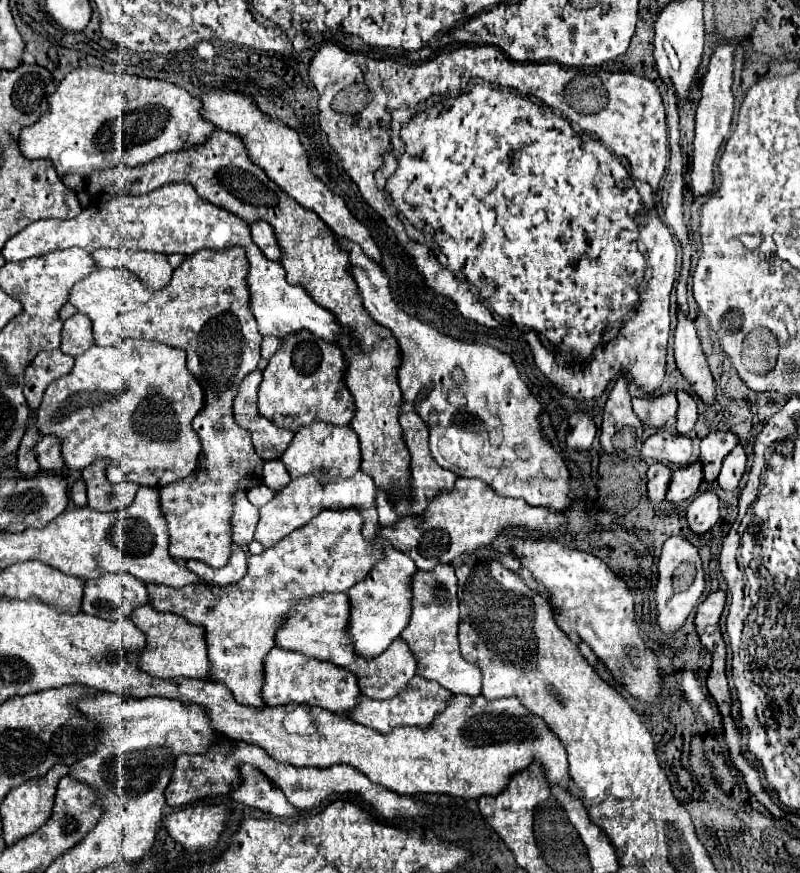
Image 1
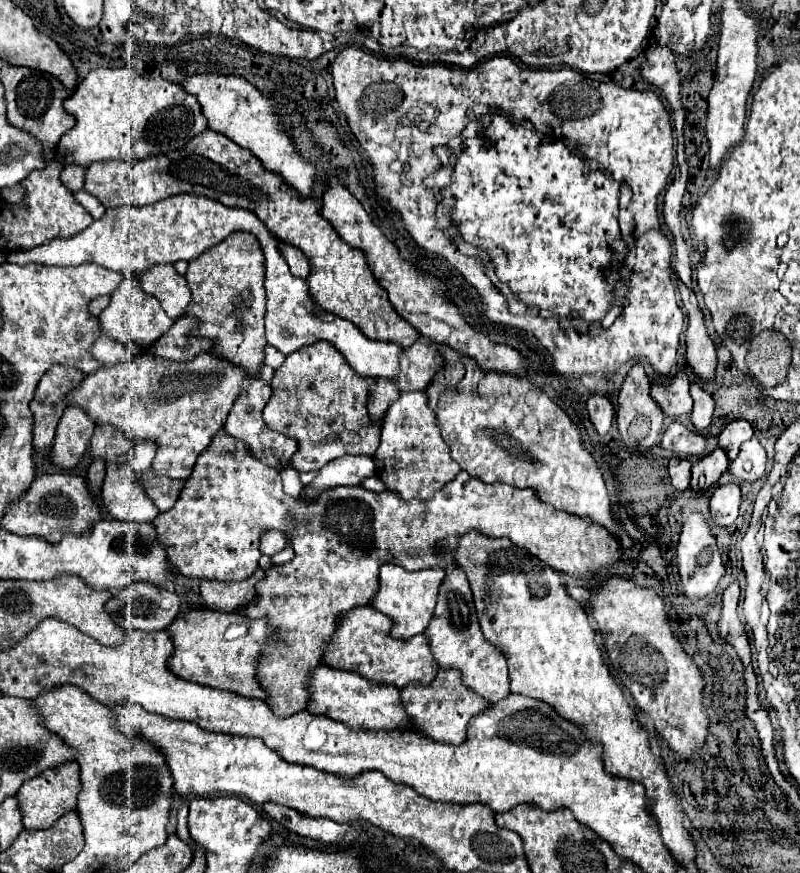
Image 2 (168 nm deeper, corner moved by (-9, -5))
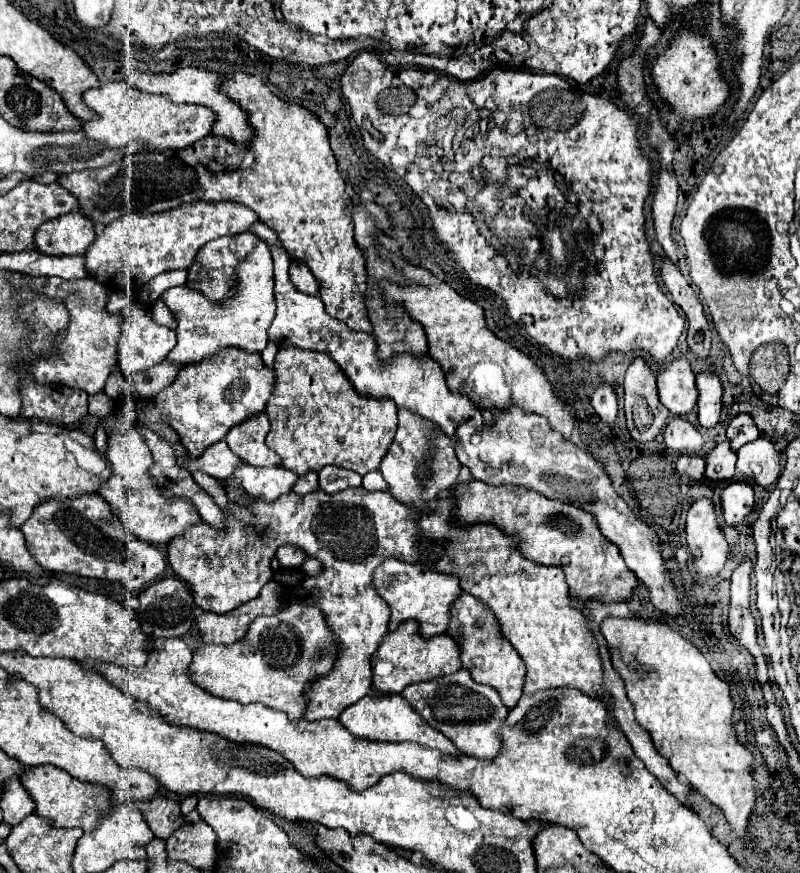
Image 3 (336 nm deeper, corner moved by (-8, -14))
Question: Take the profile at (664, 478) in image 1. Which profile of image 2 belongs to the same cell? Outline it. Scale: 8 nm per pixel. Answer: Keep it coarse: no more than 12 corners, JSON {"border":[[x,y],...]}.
{"border":[[671,457],[669,477],[677,491],[691,481],[691,461]]}

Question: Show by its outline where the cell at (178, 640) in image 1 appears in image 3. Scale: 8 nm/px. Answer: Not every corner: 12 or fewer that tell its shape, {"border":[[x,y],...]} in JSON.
{"border":[[312,604],[258,616],[232,646],[204,644],[194,684],[304,716],[308,680],[338,640]]}

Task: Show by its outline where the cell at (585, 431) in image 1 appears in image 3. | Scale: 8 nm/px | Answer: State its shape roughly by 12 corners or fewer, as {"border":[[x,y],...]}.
{"border":[[600,386],[590,404],[600,420],[610,426],[616,420],[616,394]]}

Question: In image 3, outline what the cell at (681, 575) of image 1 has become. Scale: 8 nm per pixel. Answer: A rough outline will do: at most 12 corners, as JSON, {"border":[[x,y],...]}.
{"border":[[696,500],[686,542],[702,578],[716,576],[728,542],[710,500]]}

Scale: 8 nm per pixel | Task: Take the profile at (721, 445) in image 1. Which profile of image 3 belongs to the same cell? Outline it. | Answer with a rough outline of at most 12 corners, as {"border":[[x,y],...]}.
{"border":[[748,414],[730,420],[726,436],[730,448],[754,442],[760,434]]}

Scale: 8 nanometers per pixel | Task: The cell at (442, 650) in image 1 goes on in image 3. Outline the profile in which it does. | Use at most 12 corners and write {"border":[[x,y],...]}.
{"border":[[462,592],[446,634],[462,668],[512,710],[526,668],[494,616]]}

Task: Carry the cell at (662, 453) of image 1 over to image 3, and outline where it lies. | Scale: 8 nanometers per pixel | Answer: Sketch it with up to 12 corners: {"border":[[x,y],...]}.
{"border":[[674,418],[664,428],[664,442],[680,454],[698,454],[702,434]]}

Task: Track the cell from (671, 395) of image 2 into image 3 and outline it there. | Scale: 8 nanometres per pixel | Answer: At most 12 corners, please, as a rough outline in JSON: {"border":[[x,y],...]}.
{"border":[[686,358],[658,374],[658,400],[674,416],[696,406]]}

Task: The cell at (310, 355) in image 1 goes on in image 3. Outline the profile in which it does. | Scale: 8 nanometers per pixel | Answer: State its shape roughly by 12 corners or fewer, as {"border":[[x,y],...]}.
{"border":[[282,348],[266,446],[298,476],[360,476],[396,404],[358,394],[328,352]]}

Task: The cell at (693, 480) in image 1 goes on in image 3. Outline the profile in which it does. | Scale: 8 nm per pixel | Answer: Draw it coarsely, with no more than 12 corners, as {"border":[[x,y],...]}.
{"border":[[728,440],[706,456],[708,480],[730,480],[736,454]]}

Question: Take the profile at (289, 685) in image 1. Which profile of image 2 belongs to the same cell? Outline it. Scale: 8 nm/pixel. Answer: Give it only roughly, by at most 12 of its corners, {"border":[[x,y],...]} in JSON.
{"border":[[317,667],[307,711],[369,731],[411,729],[401,689]]}

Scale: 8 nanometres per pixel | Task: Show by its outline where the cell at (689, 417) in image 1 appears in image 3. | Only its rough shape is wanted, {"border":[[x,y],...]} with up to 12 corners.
{"border":[[698,374],[698,422],[714,428],[722,410],[716,374]]}

